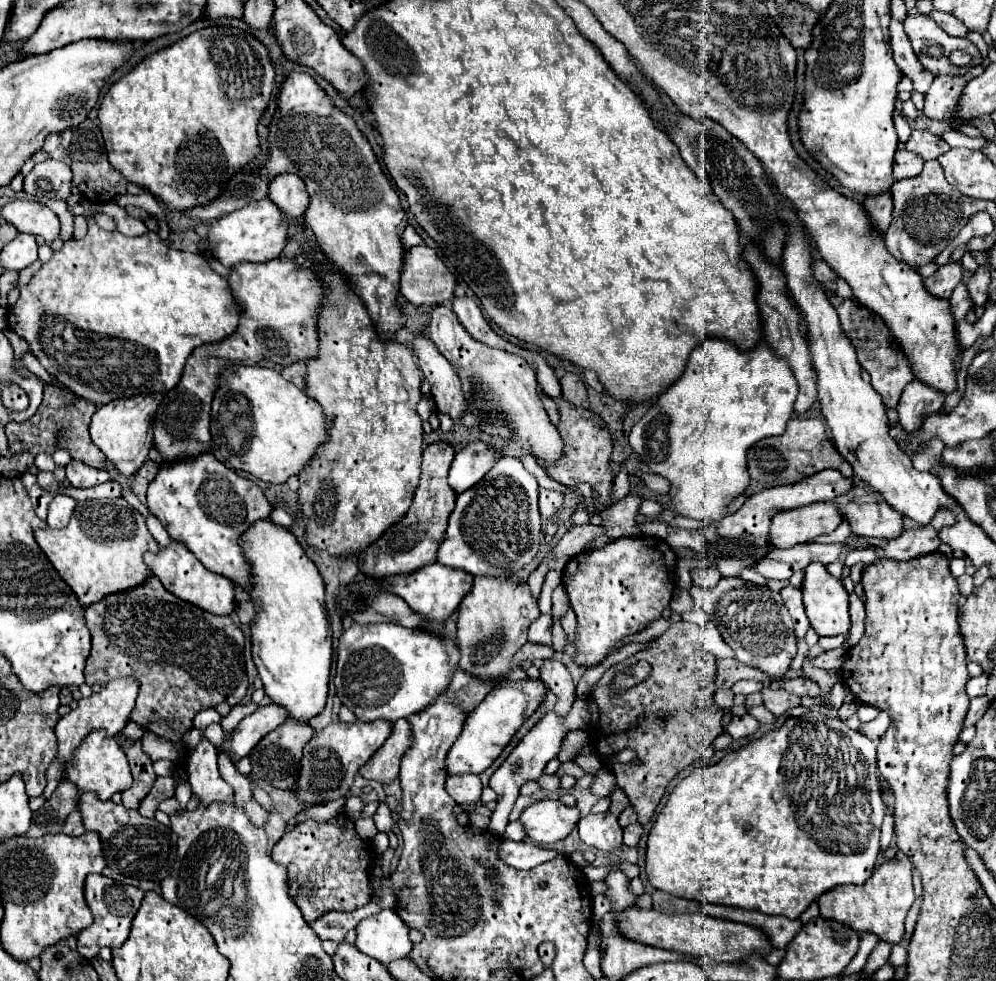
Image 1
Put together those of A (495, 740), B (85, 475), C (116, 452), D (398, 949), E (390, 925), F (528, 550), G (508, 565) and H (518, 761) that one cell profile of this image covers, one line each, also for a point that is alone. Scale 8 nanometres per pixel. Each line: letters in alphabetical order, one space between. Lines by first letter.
A
B
C
D E
F G
H

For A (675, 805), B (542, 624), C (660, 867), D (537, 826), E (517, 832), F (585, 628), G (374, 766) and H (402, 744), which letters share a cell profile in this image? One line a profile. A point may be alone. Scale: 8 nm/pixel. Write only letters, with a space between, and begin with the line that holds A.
A C
B
D
E
F
G H

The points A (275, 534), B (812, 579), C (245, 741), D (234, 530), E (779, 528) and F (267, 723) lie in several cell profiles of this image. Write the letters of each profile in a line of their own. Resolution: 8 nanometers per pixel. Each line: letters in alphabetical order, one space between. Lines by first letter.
A
B
C F
D
E

